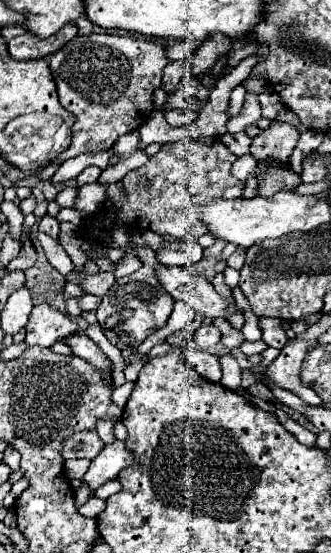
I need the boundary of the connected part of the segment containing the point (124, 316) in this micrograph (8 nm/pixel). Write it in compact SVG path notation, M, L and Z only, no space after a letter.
M128 244L132 250L136 250L136 256L142 260L142 268L126 278L120 278L114 282L114 286L108 290L108 294L102 298L102 304L98 308L98 324L104 332L104 336L122 352L132 352L136 346L140 346L152 332L162 328L174 308L174 300L164 294L164 288L160 286L154 268L160 264L156 260L156 252L148 246L136 246Z

